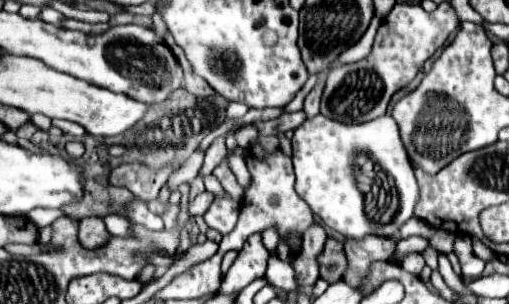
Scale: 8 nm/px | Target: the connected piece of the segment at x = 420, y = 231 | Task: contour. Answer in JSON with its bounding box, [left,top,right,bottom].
[400,218,435,240]

